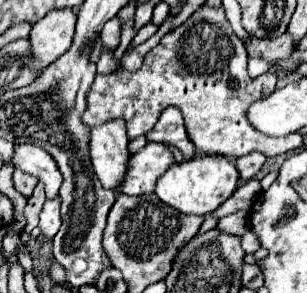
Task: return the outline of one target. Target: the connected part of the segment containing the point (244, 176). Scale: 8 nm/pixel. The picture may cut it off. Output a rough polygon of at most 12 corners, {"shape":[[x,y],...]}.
{"shape":[[259,152],[239,156],[235,166],[245,182],[261,170],[265,156]]}

